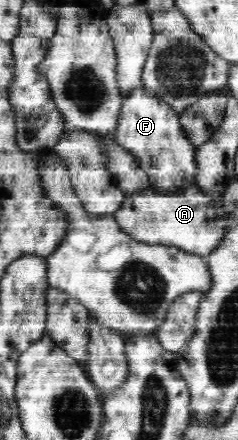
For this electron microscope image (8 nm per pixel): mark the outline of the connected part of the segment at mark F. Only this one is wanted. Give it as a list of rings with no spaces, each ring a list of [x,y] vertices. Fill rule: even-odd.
[[[143,88],[131,90],[124,97],[114,135],[121,147],[136,155],[138,164],[149,176],[150,187],[153,189],[159,189],[167,196],[169,193],[181,193],[196,185],[197,146],[190,142],[184,131],[180,112],[173,111],[159,95],[149,93]]]

